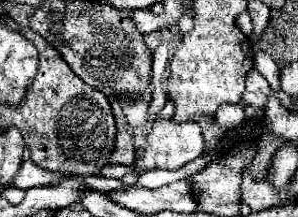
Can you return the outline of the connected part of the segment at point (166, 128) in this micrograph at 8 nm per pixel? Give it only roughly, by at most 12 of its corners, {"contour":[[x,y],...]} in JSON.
{"contour":[[154,123],[130,167],[180,169],[200,155],[198,123]]}

